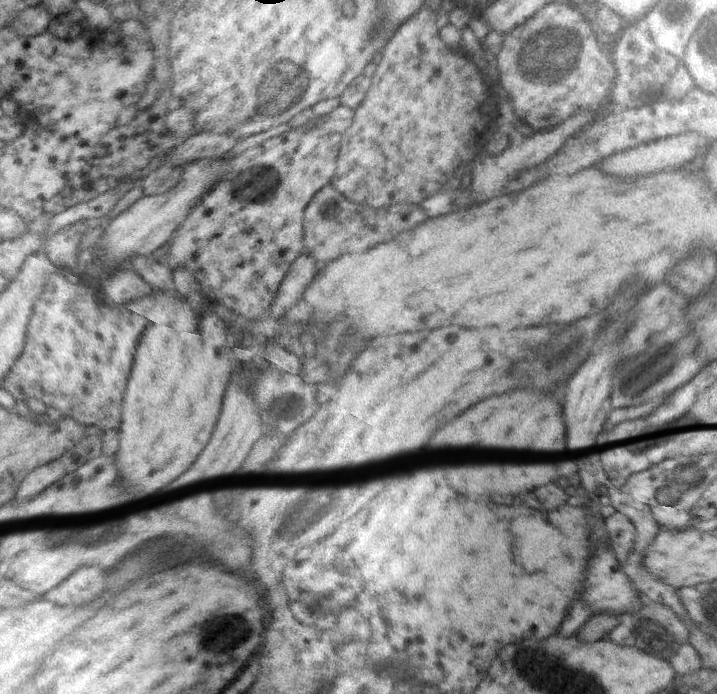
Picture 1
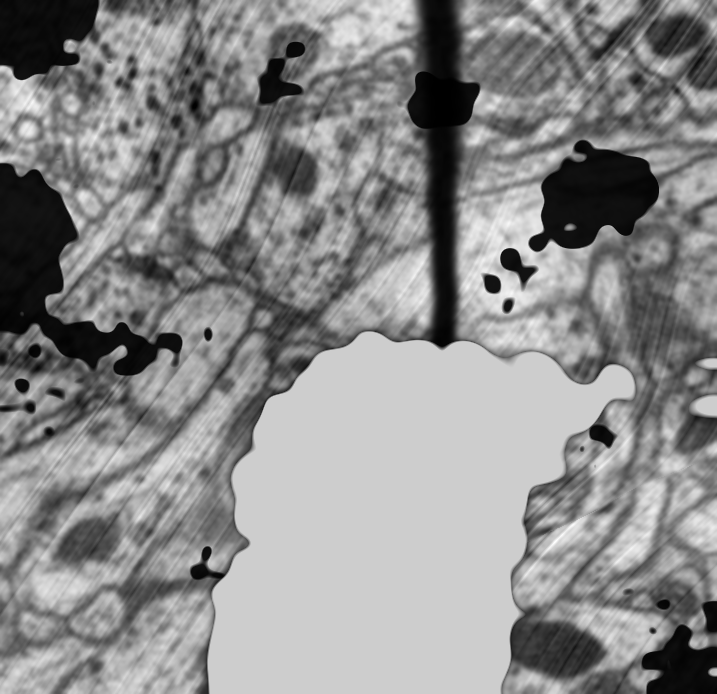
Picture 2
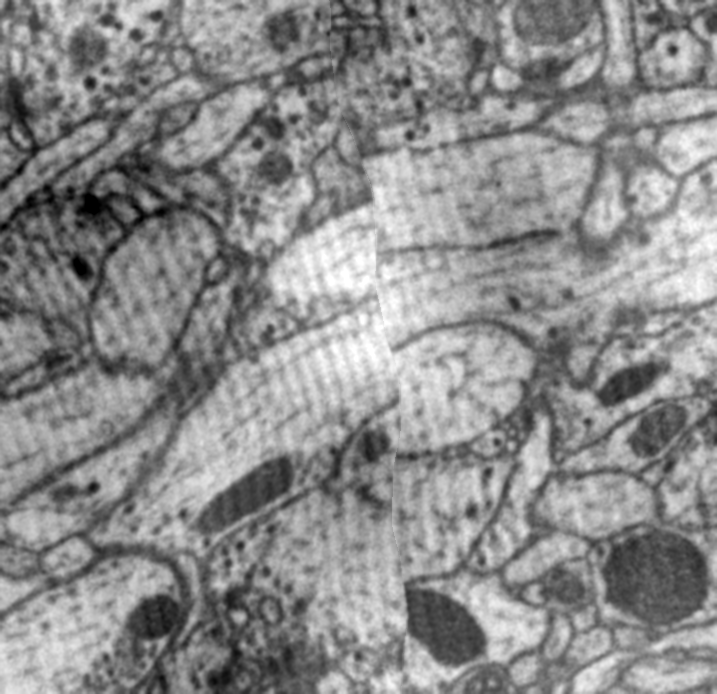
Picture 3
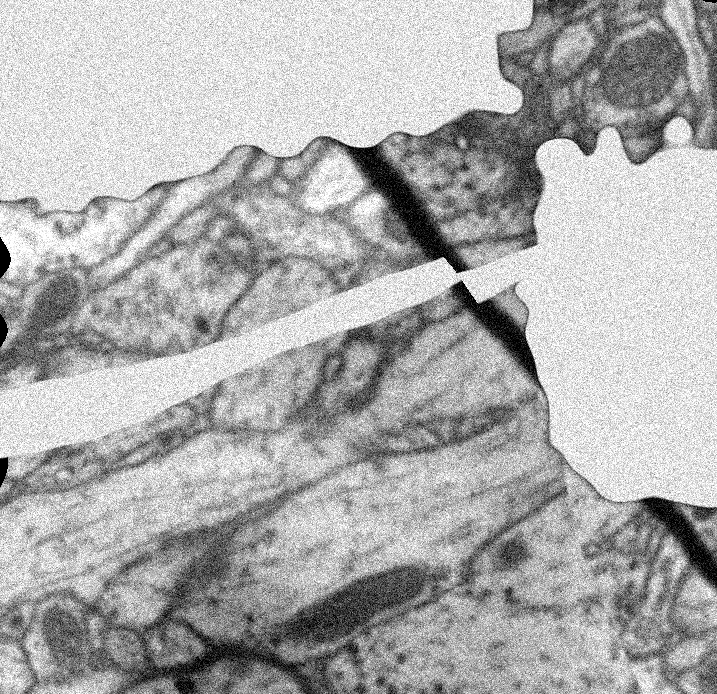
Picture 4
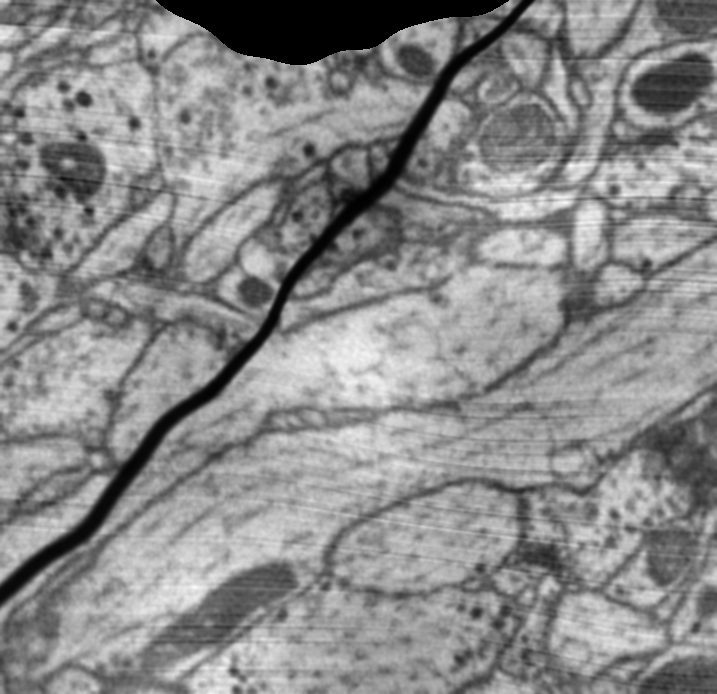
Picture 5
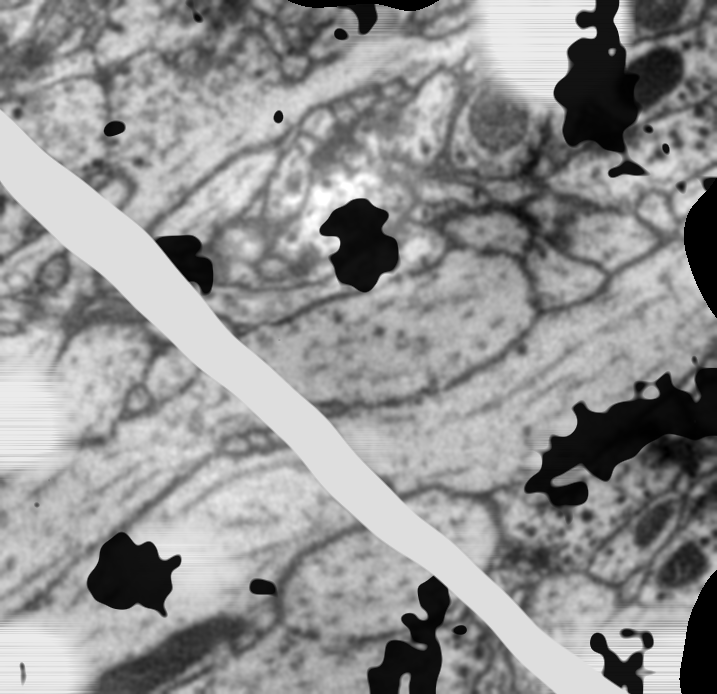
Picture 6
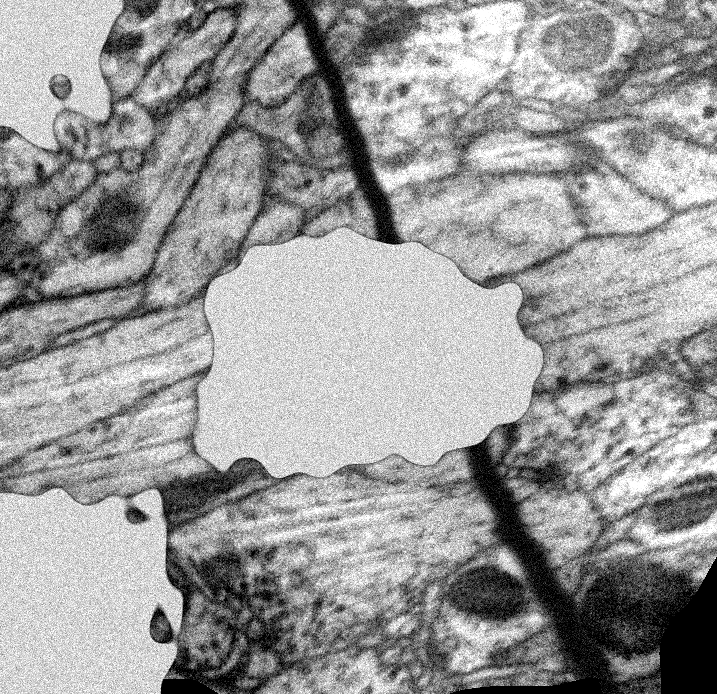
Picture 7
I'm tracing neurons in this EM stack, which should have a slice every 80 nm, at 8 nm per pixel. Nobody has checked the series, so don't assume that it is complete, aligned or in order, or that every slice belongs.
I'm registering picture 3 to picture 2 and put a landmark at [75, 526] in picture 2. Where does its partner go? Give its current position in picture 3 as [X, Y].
[55, 481]

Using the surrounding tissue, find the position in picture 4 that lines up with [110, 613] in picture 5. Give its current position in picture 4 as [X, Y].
[230, 588]

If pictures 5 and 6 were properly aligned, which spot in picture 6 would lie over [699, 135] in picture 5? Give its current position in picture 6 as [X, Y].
[660, 134]

